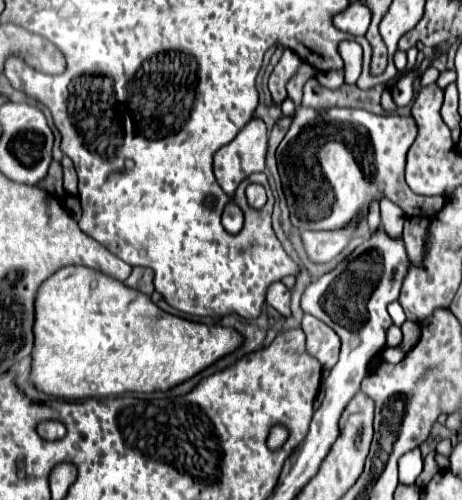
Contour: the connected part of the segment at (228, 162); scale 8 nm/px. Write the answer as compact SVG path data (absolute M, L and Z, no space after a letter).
M251 119L239 135L223 145L215 153L213 169L217 183L229 195L235 193L237 185L251 173L265 169L267 153L267 129L261 119Z

